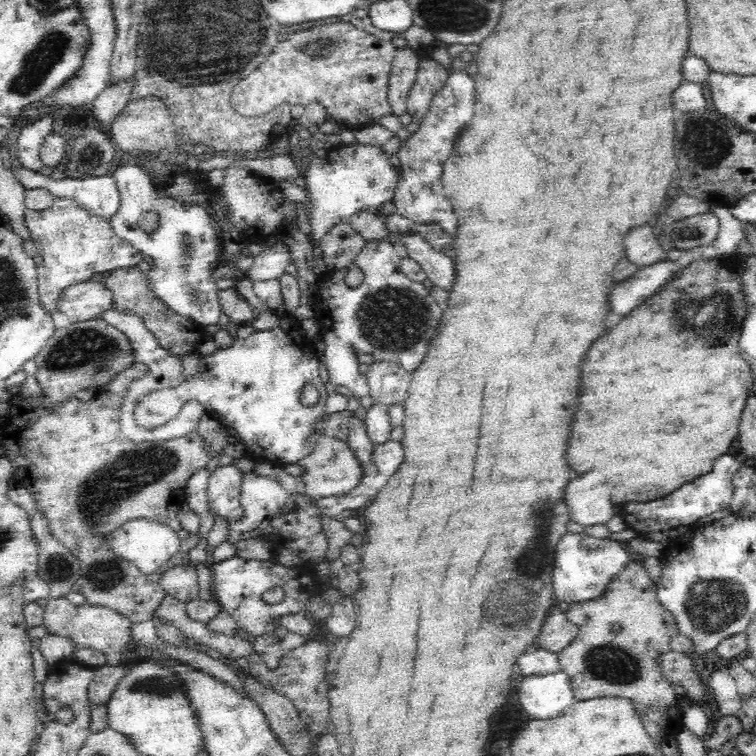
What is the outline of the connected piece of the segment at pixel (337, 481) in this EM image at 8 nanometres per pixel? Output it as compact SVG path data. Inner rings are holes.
M322 433L316 434L317 439L308 456L304 456L297 464L302 471L300 476L305 486L305 494L317 499L323 496L342 496L356 488L365 476L365 468L354 449L340 438Z

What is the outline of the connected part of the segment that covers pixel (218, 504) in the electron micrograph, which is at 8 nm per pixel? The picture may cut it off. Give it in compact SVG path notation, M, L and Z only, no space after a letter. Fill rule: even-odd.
M228 464L214 468L208 478L206 492L208 506L212 507L212 512L216 511L229 522L242 522L246 518L240 500L242 482L244 472L240 466Z

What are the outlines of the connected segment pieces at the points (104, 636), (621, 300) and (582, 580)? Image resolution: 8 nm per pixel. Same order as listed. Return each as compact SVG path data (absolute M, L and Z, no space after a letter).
M51 597L43 607L42 624L48 634L66 637L74 642L76 647L88 647L106 652L107 664L116 666L120 662L119 650L132 643L132 626L134 621L124 613L108 607L90 606L88 604L74 605L68 598Z
M662 259L647 267L639 267L634 276L618 284L610 296L610 304L616 312L626 314L635 306L654 296L660 288L672 282L686 266L680 262Z
M567 533L556 548L553 570L553 597L558 602L586 603L598 600L608 590L608 584L630 560L622 542L594 538L584 533Z

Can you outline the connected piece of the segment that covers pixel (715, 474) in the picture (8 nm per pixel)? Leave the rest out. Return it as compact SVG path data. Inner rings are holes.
M724 454L712 462L710 472L698 477L690 485L682 486L682 490L676 490L662 500L658 498L644 503L628 502L621 509L628 529L638 534L648 534L652 531L670 531L680 526L694 527L700 518L724 508L728 509L733 497L733 477L740 464L741 460L732 454Z

